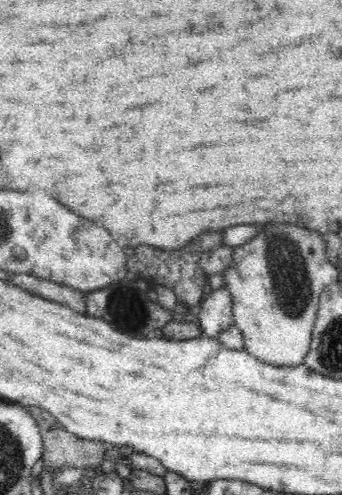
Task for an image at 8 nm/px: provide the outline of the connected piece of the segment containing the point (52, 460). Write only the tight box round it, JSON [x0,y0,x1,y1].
[42,425,107,477]

